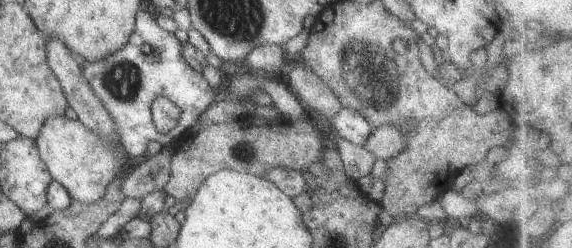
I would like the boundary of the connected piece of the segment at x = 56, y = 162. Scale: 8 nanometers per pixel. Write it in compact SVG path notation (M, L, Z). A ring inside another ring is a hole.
M65 115L48 117L41 126L39 135L35 139L38 152L53 180L58 181L70 193L73 200L86 204L93 203L104 196L110 181L119 175L124 159L129 155L123 151L123 147L113 146L99 137L95 132L87 129L79 118L71 119Z

